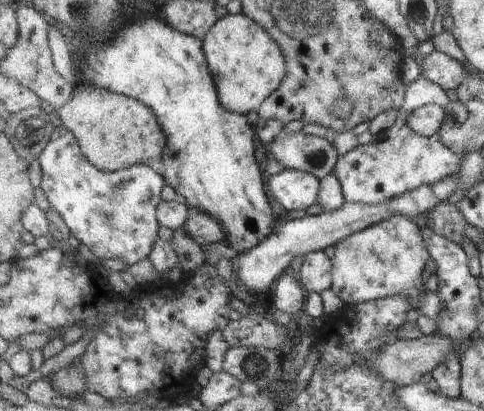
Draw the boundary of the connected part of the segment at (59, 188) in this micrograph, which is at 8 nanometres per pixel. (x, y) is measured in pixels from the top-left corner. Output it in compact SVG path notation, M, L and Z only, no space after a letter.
M63 125L58 126L52 134L46 151L40 155L40 165L43 169L41 188L53 209L64 218L73 236L86 245L96 258L120 259L131 266L149 257L160 237L157 210L163 202L162 189L167 184L158 167L138 164L116 171L102 171L83 154L74 133Z

